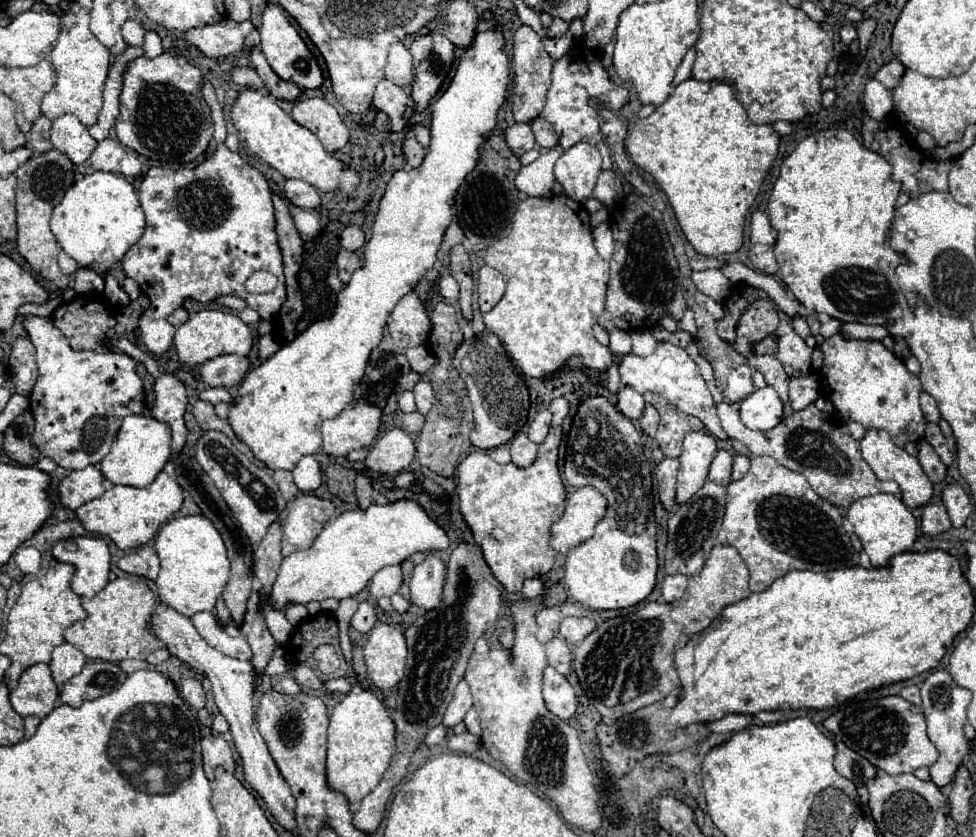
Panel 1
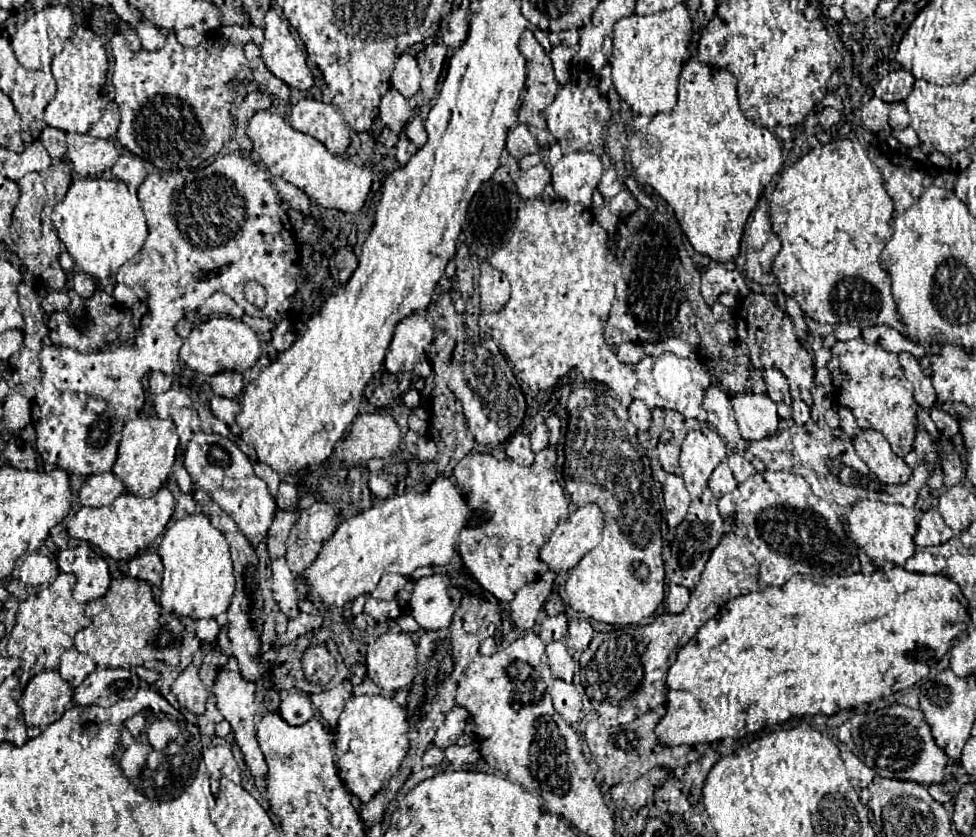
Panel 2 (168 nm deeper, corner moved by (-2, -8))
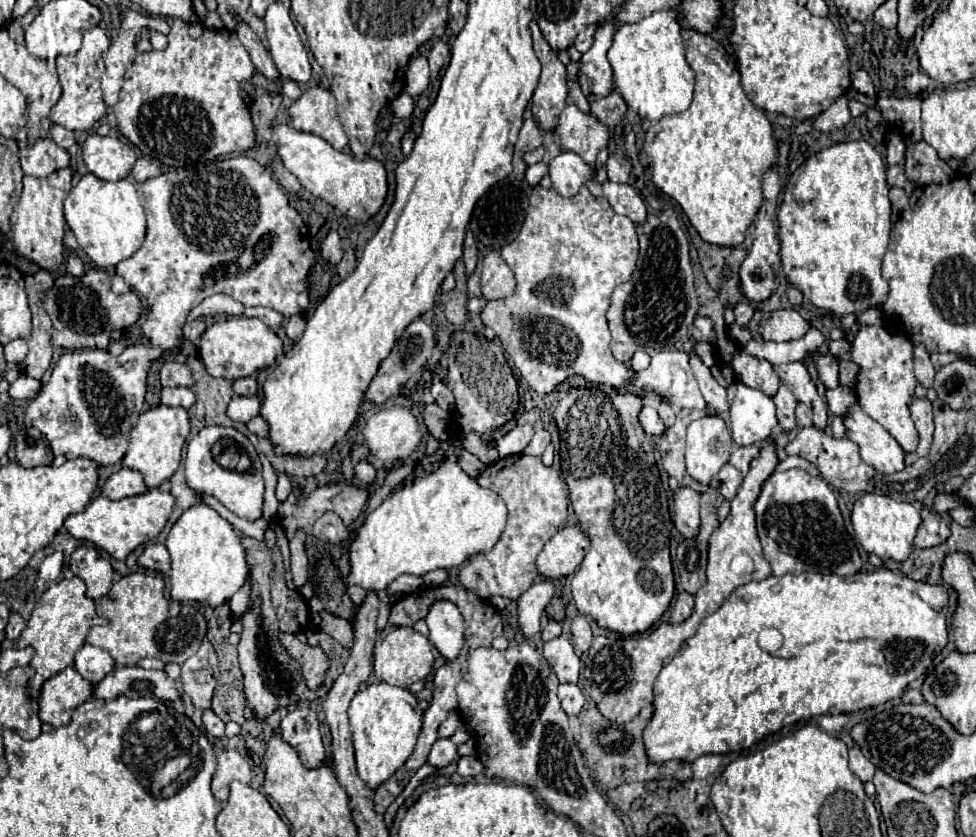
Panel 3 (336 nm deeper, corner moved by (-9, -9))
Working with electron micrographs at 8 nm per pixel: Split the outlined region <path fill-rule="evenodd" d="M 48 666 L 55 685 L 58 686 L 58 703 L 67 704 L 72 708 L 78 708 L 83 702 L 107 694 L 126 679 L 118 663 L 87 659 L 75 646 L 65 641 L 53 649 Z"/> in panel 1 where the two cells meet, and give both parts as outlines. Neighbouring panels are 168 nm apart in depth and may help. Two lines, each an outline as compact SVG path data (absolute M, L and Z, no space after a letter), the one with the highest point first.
M63 641L63 644L55 647L51 653L51 660L48 662L51 676L58 689L76 676L84 668L88 659L75 646Z
M88 659L84 668L58 689L58 703L78 708L83 702L95 700L121 685L126 675L118 663Z

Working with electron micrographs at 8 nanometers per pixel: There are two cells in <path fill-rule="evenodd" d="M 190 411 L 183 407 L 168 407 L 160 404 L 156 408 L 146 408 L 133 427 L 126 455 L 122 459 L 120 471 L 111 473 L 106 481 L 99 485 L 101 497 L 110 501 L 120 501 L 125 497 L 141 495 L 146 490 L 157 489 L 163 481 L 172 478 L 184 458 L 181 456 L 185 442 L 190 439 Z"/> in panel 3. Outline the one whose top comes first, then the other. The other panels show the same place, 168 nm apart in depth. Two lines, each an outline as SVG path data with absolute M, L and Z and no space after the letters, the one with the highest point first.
M160 404L156 408L146 408L133 427L126 455L121 463L123 467L139 471L143 475L147 490L157 489L163 481L172 478L184 458L181 456L185 442L190 439L190 411L183 407L168 407Z
M122 466L120 471L111 474L103 484L99 485L102 490L101 497L106 497L110 501L120 501L125 497L141 495L147 490L143 475L139 471Z

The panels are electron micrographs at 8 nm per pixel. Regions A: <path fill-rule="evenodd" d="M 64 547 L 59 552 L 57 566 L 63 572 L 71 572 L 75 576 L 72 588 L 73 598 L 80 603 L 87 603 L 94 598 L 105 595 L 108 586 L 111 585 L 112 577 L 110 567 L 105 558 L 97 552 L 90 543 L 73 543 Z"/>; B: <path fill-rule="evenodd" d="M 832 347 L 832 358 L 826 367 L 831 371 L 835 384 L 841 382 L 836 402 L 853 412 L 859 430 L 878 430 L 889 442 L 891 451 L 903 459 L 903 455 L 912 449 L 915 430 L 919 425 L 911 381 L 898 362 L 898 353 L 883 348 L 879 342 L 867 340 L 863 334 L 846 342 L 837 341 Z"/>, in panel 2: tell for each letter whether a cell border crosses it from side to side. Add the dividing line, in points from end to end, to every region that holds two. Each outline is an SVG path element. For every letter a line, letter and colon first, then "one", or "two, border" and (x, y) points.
A: one
B: one

